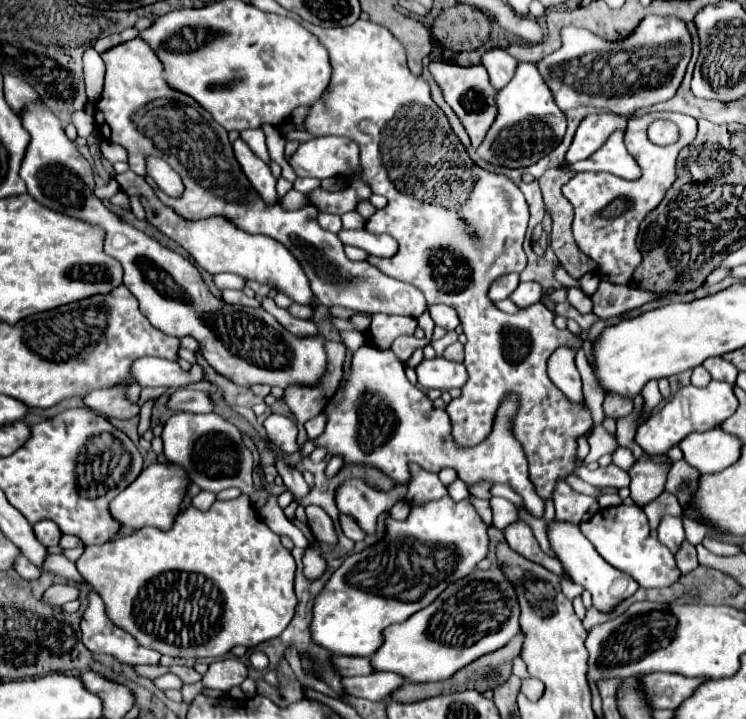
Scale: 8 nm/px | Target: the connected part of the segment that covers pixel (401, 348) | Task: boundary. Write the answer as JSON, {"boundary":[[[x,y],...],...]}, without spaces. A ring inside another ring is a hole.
{"boundary":[[[400,337],[398,341],[394,341],[394,345],[392,345],[392,349],[396,351],[396,355],[402,359],[402,361],[406,361],[410,355],[412,355],[412,351],[416,349],[416,347],[422,347],[424,343],[420,341],[420,339],[412,339],[412,337]]]}

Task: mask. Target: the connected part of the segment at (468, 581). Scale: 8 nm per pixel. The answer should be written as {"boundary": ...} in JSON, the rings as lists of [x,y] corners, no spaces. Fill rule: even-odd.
{"boundary":[[[498,569],[488,571],[472,571],[464,579],[458,579],[450,583],[436,601],[432,601],[426,609],[420,609],[404,623],[390,625],[382,631],[384,645],[376,649],[376,653],[370,657],[374,671],[392,671],[396,675],[402,675],[406,681],[412,683],[426,683],[426,681],[442,681],[452,677],[458,669],[466,667],[468,663],[476,661],[478,657],[500,649],[506,645],[520,629],[518,625],[520,607],[514,597],[512,585],[500,575]]]}

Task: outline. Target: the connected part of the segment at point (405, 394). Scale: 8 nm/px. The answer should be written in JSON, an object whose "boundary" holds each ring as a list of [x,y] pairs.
{"boundary":[[[364,343],[352,353],[348,377],[324,409],[328,423],[324,433],[314,439],[314,445],[326,449],[332,457],[336,453],[342,455],[344,465],[370,465],[398,485],[410,483],[412,479],[408,463],[418,463],[430,473],[440,473],[444,467],[452,467],[468,487],[482,481],[504,483],[522,497],[524,507],[534,517],[542,517],[544,501],[536,495],[524,451],[510,433],[510,417],[514,411],[516,397],[510,395],[498,409],[494,433],[490,433],[490,437],[478,447],[458,449],[450,441],[448,413],[436,409],[434,403],[406,379],[404,363],[394,355],[394,351]]]}

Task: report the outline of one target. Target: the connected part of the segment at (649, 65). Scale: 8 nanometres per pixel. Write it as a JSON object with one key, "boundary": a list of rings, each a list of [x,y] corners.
{"boundary":[[[648,15],[636,27],[636,33],[632,33],[632,37],[616,43],[604,41],[588,29],[564,27],[562,47],[536,61],[536,69],[544,77],[556,105],[562,111],[592,105],[630,115],[636,109],[670,99],[682,83],[690,55],[692,41],[684,21],[676,17],[664,19]]]}

